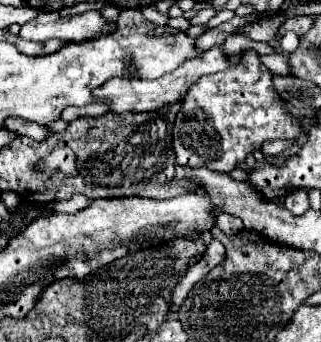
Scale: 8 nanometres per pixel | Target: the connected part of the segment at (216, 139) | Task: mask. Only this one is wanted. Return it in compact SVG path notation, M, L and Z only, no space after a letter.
M245 50L239 64L201 76L191 84L183 98L183 108L173 124L173 148L177 164L191 168L209 168L229 174L241 168L249 154L261 150L267 140L293 140L305 132L305 126L291 116L285 100L273 88L273 74L259 60L255 50Z

